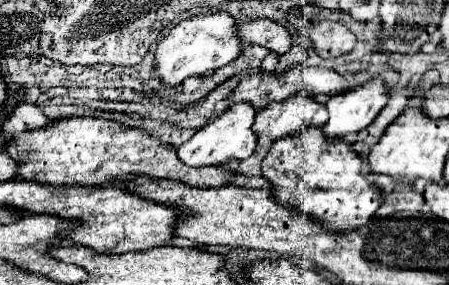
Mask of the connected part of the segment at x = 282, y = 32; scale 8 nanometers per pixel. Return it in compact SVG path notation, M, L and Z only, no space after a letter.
M258 18L248 24L240 24L240 36L252 44L268 46L268 50L280 54L288 52L288 48L292 46L290 30L284 24L270 18Z

